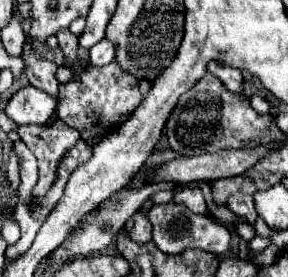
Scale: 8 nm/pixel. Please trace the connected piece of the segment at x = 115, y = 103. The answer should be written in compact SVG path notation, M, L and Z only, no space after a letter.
M60 30L56 34L58 46L62 48L64 56L72 60L72 68L76 70L78 78L72 80L70 84L60 84L60 106L58 106L58 116L72 128L80 130L82 140L88 144L96 144L102 134L106 134L112 126L116 126L126 114L138 108L142 102L142 94L138 90L136 96L136 78L132 74L126 74L120 70L116 62L108 64L106 68L96 68L90 64L76 64L76 50L78 50L78 38L70 30Z

